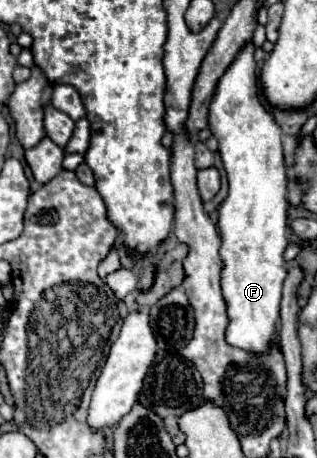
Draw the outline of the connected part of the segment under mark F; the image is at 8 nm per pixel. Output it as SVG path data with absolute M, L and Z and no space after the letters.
M249 43L219 79L209 107L209 129L219 141L229 179L229 195L219 207L217 223L223 261L221 291L229 317L225 341L249 353L267 353L277 333L281 287L287 277L283 253L289 245L289 201L281 129L259 101L253 51Z

